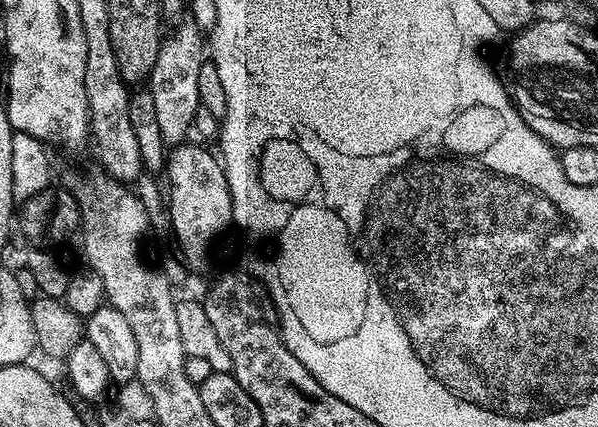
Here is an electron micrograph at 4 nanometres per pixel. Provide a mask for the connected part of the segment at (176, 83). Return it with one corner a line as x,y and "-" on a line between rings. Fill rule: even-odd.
187,21
181,26
183,25
184,27
176,31
175,37
168,36
162,40
156,64
149,76
149,90
153,93
157,126
161,128
161,137
168,145
188,142
194,128
195,114
200,107
197,76
200,75
201,65
205,62
205,41
200,29
193,22

